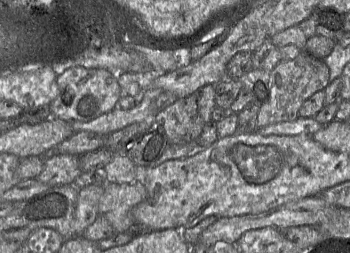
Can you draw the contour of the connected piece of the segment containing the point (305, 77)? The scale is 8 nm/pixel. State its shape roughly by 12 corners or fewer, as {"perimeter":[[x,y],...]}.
{"perimeter":[[306,51],[270,72],[257,127],[292,122],[330,83],[323,59]]}

